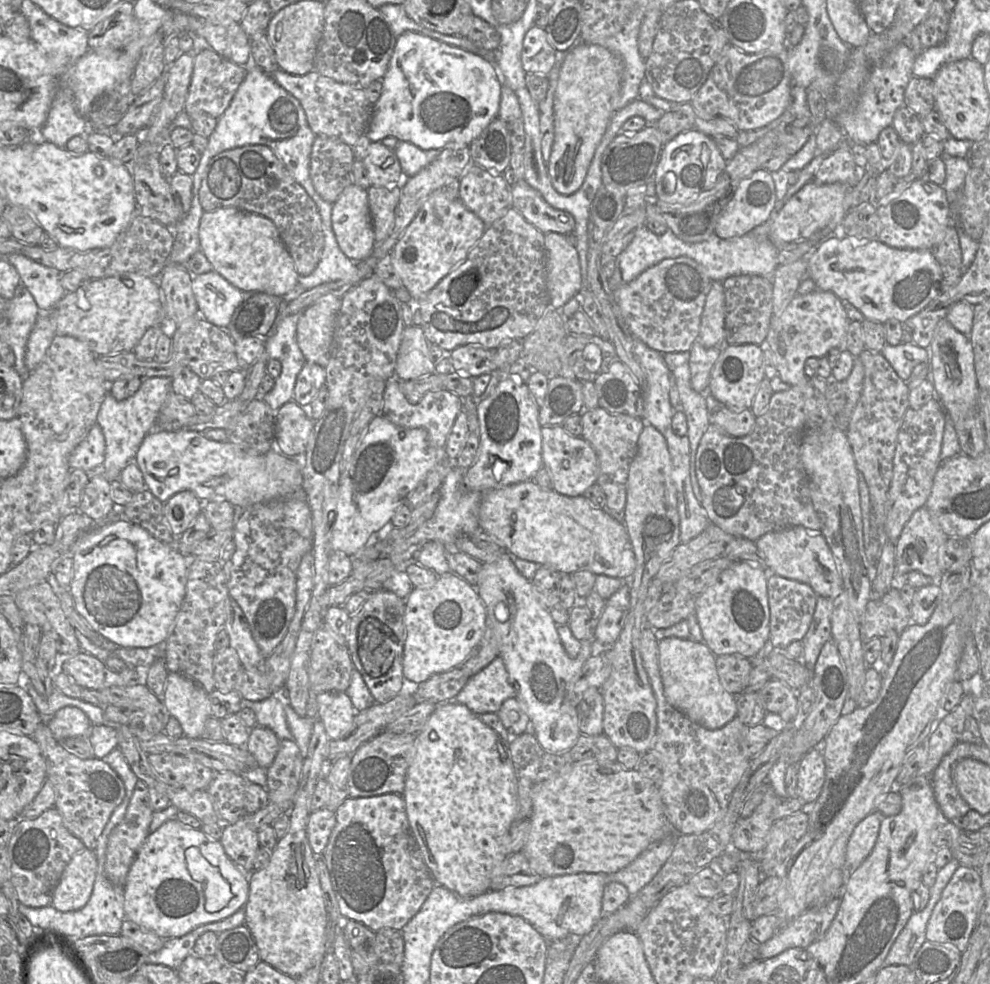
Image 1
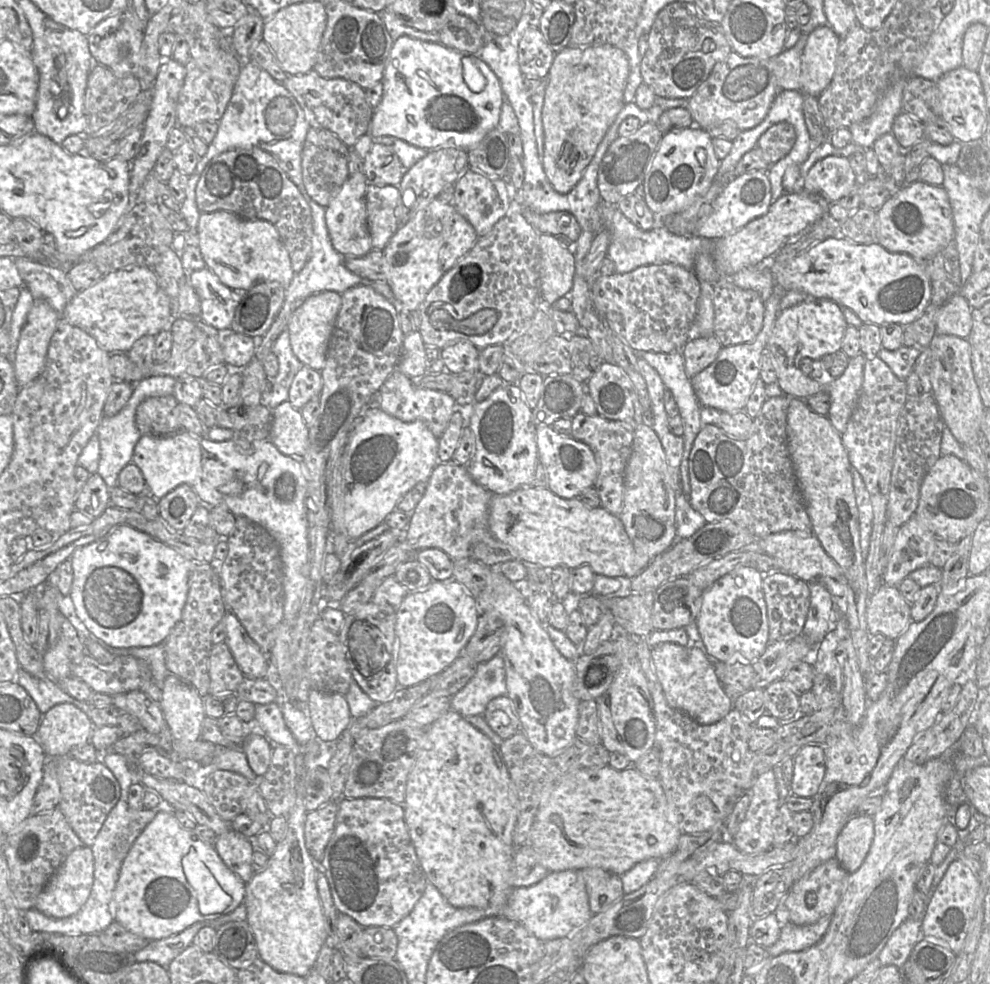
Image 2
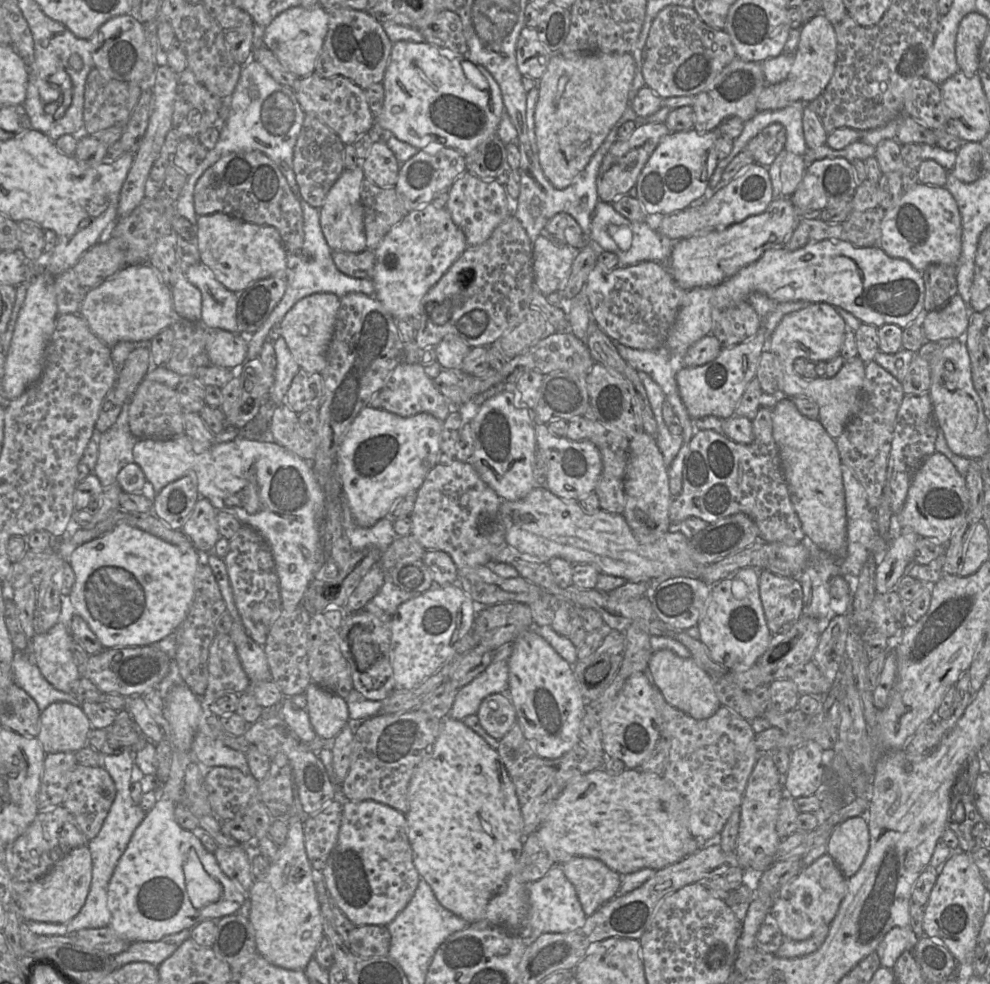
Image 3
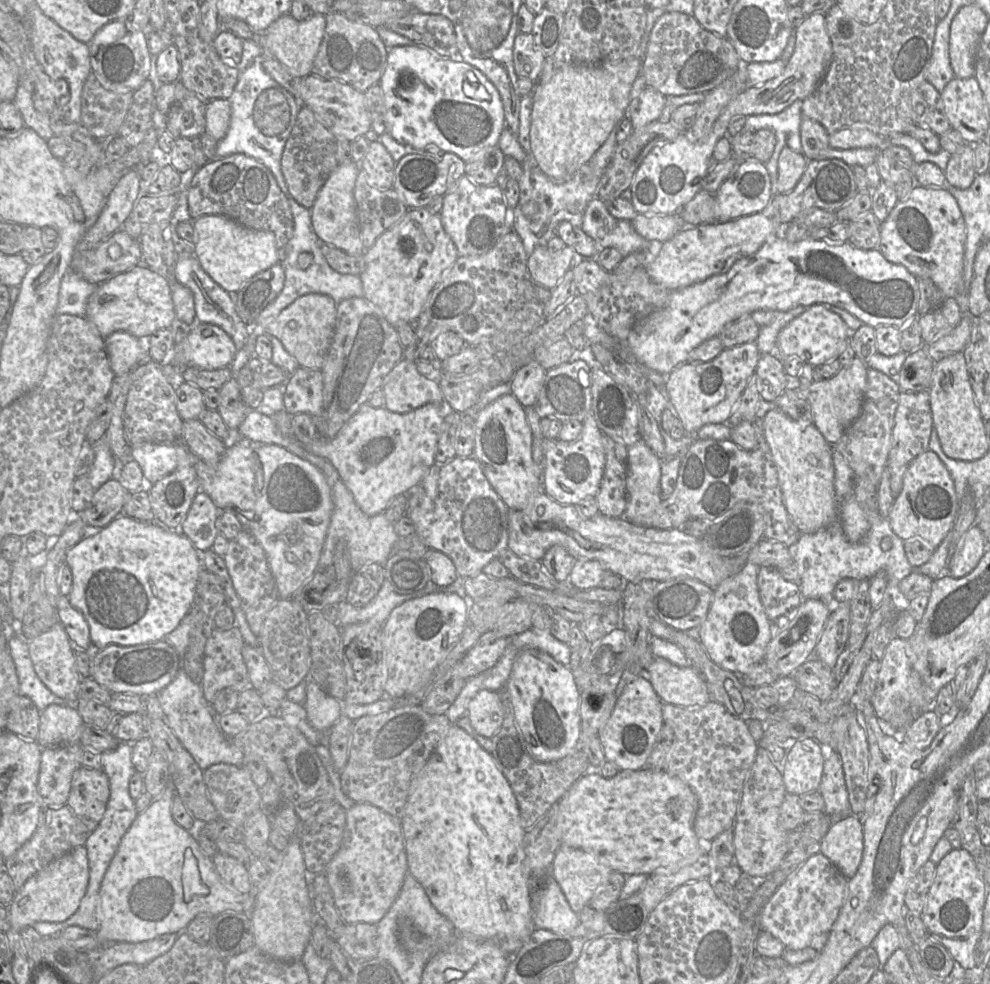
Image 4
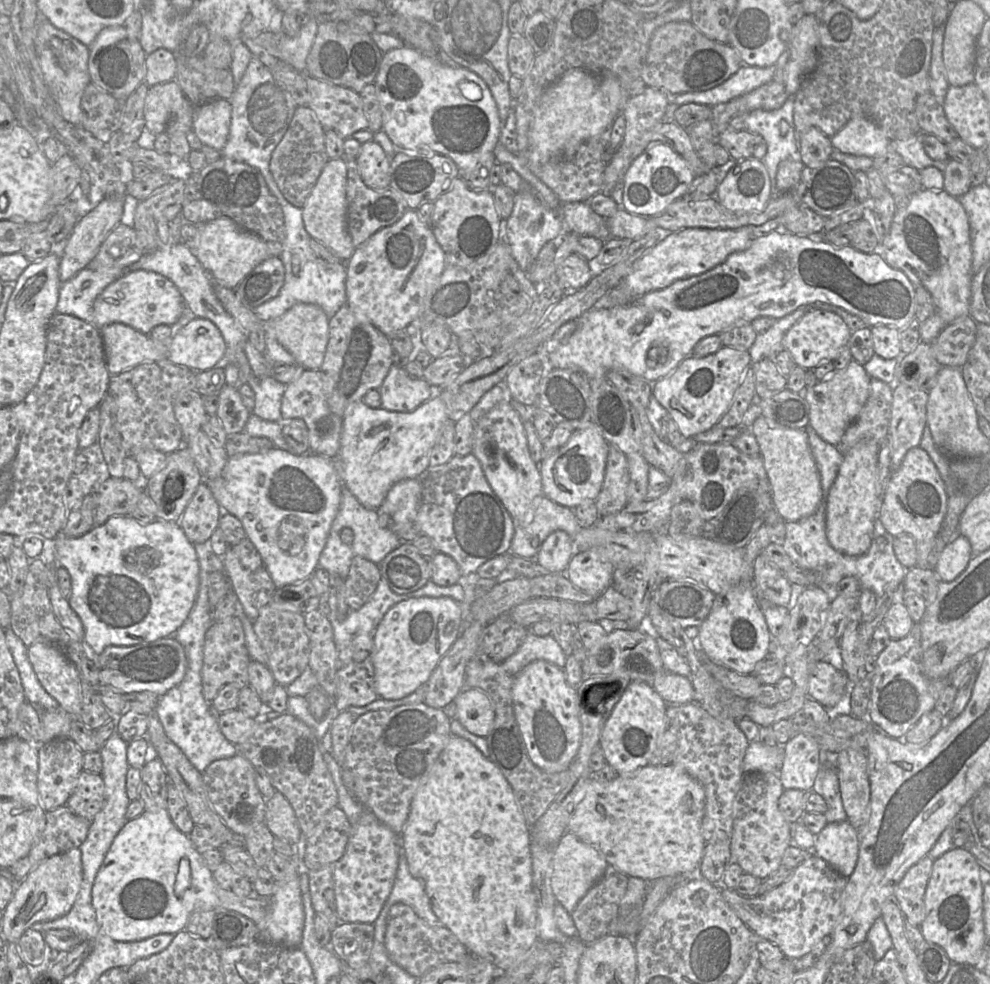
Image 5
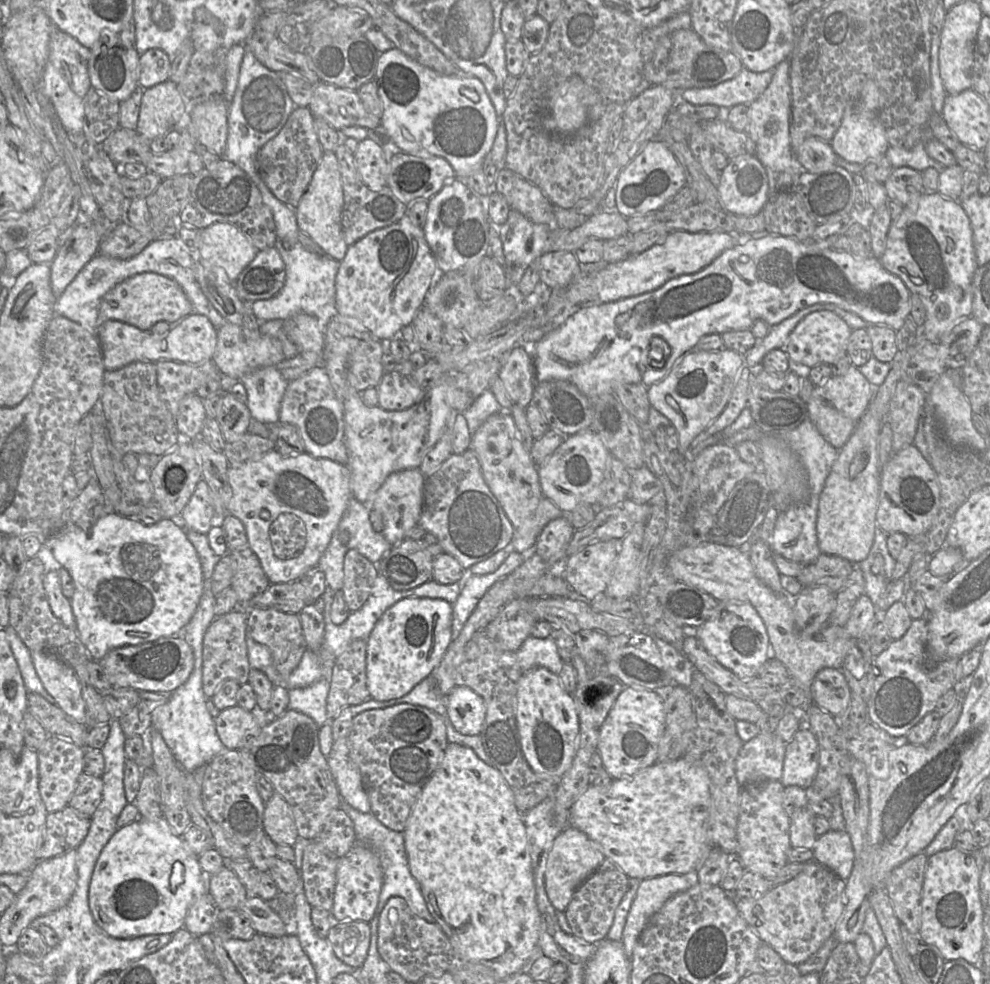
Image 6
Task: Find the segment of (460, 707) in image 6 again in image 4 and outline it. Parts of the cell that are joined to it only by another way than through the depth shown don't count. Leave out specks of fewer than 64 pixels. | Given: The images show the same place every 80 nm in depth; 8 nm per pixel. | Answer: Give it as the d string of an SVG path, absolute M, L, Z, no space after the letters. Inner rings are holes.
M480 690L469 702L465 715L478 734L492 738L500 730L505 713L506 708L499 692Z

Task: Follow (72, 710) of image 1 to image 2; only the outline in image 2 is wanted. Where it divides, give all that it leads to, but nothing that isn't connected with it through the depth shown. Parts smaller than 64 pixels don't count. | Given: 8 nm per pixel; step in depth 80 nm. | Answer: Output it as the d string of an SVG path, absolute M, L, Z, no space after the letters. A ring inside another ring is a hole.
M61 703L43 714L36 737L46 756L57 758L69 755L71 749L76 746L89 743L93 730L93 723L81 709L71 703Z

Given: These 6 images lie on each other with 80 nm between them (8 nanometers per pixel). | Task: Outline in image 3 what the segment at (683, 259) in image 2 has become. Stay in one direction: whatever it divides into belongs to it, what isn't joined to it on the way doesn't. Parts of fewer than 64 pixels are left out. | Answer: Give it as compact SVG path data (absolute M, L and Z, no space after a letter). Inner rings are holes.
M599 200L592 220L589 238L597 243L601 250L613 252L618 257L618 267L628 267L643 261L666 263L675 242L679 239L671 239L651 229L646 222L631 222L620 215L612 204Z

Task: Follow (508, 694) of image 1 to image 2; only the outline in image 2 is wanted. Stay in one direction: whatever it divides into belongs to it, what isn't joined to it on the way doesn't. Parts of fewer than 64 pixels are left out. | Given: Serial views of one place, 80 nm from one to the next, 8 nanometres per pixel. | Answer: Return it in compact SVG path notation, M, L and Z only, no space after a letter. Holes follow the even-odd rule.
M501 648L489 661L479 663L467 685L451 697L451 709L463 717L483 715L488 703L507 694Z

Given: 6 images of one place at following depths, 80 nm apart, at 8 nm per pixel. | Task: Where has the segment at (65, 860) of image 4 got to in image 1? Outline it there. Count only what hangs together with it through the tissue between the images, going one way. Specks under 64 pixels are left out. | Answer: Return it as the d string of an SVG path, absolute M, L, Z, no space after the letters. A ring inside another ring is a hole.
M85 848L76 853L57 883L51 905L61 912L76 911L89 901L97 873L95 851Z

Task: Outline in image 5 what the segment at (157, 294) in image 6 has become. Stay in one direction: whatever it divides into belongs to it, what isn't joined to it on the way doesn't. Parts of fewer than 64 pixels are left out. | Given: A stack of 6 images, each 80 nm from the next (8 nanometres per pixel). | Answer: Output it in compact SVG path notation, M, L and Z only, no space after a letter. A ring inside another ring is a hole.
M143 269L127 271L109 284L95 299L93 324L100 330L112 323L121 323L149 335L158 325L175 325L186 313L183 297L171 280Z

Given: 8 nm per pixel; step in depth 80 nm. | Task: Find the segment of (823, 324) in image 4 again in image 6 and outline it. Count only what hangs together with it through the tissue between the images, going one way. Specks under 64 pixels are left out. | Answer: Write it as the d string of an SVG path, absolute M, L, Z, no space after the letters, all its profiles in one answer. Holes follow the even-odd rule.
M829 310L814 311L805 316L788 336L784 347L790 360L797 367L812 368L819 364L834 364L847 353L848 340L852 329L835 312Z

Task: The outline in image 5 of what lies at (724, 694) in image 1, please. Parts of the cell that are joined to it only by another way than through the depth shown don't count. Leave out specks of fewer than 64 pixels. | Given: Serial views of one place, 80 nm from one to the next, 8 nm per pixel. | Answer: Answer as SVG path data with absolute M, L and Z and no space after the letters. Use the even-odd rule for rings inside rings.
M664 671L654 680L653 689L667 705L682 705L694 700L690 678Z

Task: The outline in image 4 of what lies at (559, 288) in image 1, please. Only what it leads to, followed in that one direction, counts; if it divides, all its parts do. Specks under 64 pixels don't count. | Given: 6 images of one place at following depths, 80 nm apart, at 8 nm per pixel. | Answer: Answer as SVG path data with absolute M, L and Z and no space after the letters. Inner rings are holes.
M538 245L527 261L531 281L535 285L553 289L575 264L575 254L568 246L558 252L550 252L545 246Z

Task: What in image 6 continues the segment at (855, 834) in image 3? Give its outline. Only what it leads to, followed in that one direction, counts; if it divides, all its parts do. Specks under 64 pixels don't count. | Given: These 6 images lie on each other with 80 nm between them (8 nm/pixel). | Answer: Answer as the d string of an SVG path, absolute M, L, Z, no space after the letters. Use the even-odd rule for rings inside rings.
M828 830L816 838L812 850L816 862L845 881L849 878L855 863L855 853L850 836L845 830Z

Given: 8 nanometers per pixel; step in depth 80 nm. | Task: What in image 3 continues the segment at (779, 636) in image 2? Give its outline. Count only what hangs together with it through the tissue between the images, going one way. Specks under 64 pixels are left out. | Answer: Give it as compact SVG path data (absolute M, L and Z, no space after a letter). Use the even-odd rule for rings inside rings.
M761 569L759 596L772 635L778 633L782 625L793 624L803 614L802 587L793 576L781 577Z

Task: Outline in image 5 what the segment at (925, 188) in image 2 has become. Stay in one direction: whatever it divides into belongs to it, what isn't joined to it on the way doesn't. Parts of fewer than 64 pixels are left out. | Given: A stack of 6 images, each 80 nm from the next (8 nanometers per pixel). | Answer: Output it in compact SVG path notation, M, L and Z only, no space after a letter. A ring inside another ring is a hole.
M922 188L921 190L910 196L908 205L904 209L896 210L890 227L890 231L880 245L880 249L876 253L881 255L890 267L905 273L905 275L914 286L923 286L924 288L926 288L926 290L931 294L933 298L935 313L937 313L947 325L954 322L960 317L969 315L971 283L974 276L972 269L971 231L967 213L956 197L951 196L943 189L935 188L930 190Z

